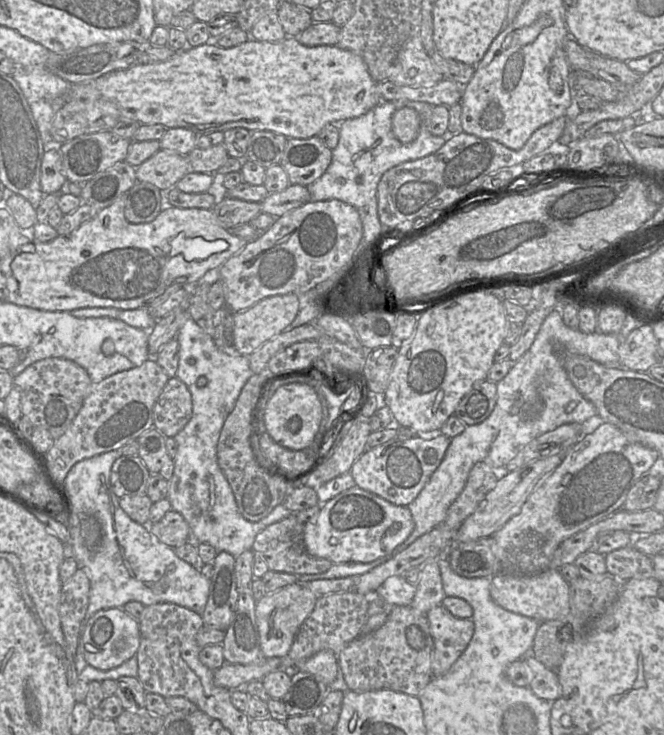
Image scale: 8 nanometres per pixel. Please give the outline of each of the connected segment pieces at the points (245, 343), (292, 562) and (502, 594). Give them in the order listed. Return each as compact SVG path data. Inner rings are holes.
M295 293L274 295L264 298L250 308L233 313L234 351L250 355L266 341L288 329L302 306L302 297Z
M295 513L259 532L255 537L252 550L264 556L271 571L293 575L320 574L333 565L330 560L315 557L307 551L304 543L304 525L297 519Z
M549 568L530 576L493 575L490 594L505 610L533 618L539 623L564 619L570 612L570 583L564 579L559 569Z

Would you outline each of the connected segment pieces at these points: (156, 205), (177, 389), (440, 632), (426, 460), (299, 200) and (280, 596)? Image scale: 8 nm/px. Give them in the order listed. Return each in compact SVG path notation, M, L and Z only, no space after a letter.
M137 181L127 191L124 215L135 224L153 221L161 212L160 189L148 182Z
M177 377L168 379L153 407L153 425L166 437L174 437L192 416L192 396Z
M442 604L433 607L427 618L434 640L431 670L433 678L446 673L469 645L474 634L472 619L452 615Z
M444 434L431 440L414 437L407 440L397 438L366 449L351 467L350 473L357 485L368 492L398 506L408 506L421 492L433 472L441 464L450 445L451 438Z
M290 184L281 192L269 194L262 202L262 212L280 217L310 201L307 186Z
M296 582L273 593L266 593L256 603L256 622L260 635L261 651L265 658L288 655L300 626L313 611L316 601L316 596L306 585Z

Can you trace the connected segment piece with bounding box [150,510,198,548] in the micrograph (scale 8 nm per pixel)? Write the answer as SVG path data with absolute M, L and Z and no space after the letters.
M173 510L166 513L160 521L150 524L150 532L160 542L171 548L179 547L185 543L198 545L185 518Z

